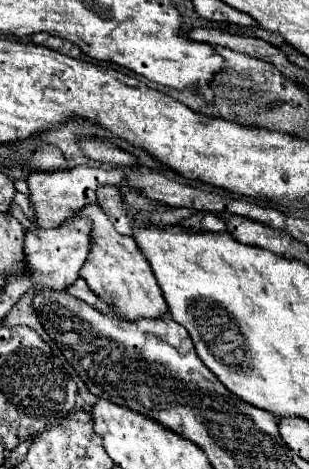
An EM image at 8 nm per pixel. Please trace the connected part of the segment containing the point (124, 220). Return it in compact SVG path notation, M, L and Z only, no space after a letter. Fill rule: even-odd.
M102 185L98 187L96 191L98 195L98 205L106 211L106 215L110 217L112 225L124 233L124 235L130 235L130 215L126 213L126 207L124 207L124 201L120 197L120 191L112 185Z

